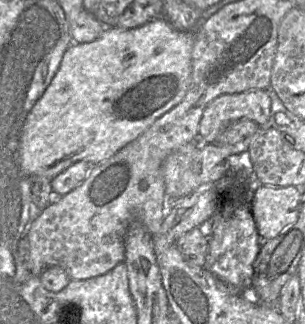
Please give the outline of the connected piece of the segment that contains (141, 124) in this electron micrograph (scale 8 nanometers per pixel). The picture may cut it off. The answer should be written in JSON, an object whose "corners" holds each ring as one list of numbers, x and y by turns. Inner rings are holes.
{"corners":[[159,16,135,28,121,29,116,26,105,27,102,33,91,42,72,42,65,51,55,76,28,113,23,125,20,139,20,165,23,173,29,177,30,180,32,177,45,177,51,180,77,161,85,161,92,165,99,164,137,139,160,116,179,104,185,97,192,71,192,49,194,40,195,31,176,30,162,16]]}

